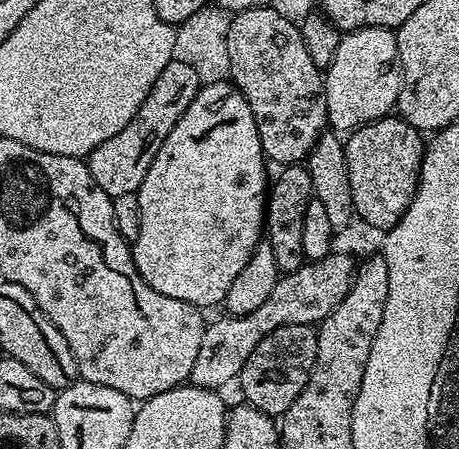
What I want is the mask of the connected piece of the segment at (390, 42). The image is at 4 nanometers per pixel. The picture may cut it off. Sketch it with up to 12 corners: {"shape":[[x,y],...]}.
{"shape":[[393,29],[342,34],[323,77],[327,123],[387,117],[402,74]]}

